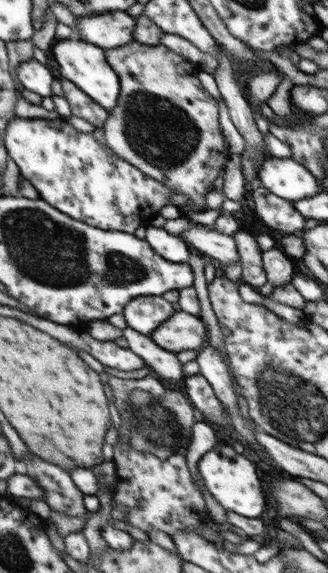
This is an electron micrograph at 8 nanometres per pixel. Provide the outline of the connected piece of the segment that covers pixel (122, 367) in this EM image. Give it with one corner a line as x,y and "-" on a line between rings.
42,319
42,331
50,333
52,337
58,337
62,343
70,343
86,353
90,353
94,359
98,359
106,367
120,371
136,371
145,366
144,361
128,348
122,348
112,341
98,341
91,337
88,331
74,330
72,326
60,325

